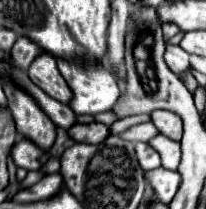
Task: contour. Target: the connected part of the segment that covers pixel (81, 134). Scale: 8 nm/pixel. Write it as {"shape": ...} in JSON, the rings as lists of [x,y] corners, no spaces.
{"shape":[[[78,123],[78,125],[74,125],[74,129],[68,129],[68,135],[74,141],[98,145],[98,143],[102,143],[110,135],[110,127],[102,125],[102,123],[90,123],[90,125],[80,125]]]}

